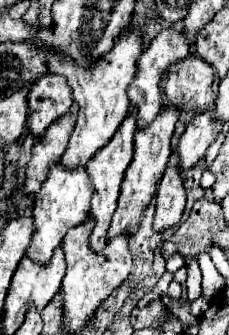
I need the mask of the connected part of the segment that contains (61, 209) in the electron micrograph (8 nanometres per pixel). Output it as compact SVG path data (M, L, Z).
M60 162L52 164L48 180L36 194L34 202L34 234L26 248L26 258L30 258L38 266L48 266L54 248L60 244L60 240L66 236L66 232L78 224L82 224L88 218L88 200L92 196L92 184L88 180L88 174L84 168L78 168L76 172L68 172Z

